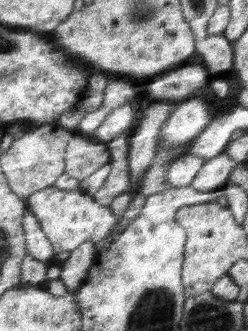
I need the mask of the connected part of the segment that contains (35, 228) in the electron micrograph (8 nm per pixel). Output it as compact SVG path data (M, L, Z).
M27 208L25 214L25 227L28 239L28 251L33 254L35 258L43 261L55 263L55 256L57 255L53 242L49 239L47 232L41 226L41 220L33 211L33 208Z

